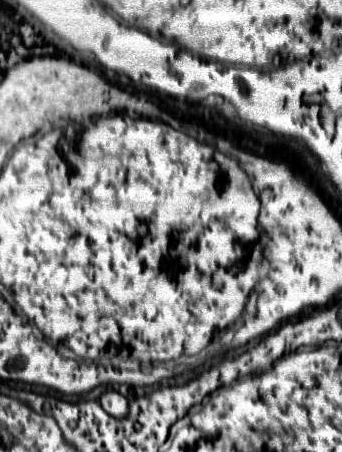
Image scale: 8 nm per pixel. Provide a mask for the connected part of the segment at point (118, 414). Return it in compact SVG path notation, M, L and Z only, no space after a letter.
M107 390L99 396L99 404L103 410L115 418L123 418L127 414L127 398L115 390Z

